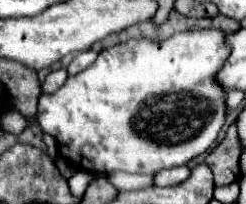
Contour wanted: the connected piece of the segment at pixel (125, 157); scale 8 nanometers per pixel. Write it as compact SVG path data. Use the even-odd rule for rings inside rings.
M219 29L175 33L159 43L151 39L133 39L113 45L103 49L91 67L69 77L57 93L43 93L39 97L37 121L45 133L55 137L61 155L75 169L91 173L127 171L155 175L161 169L187 165L193 157L211 149L225 123L227 91L215 77L229 53L227 35Z

